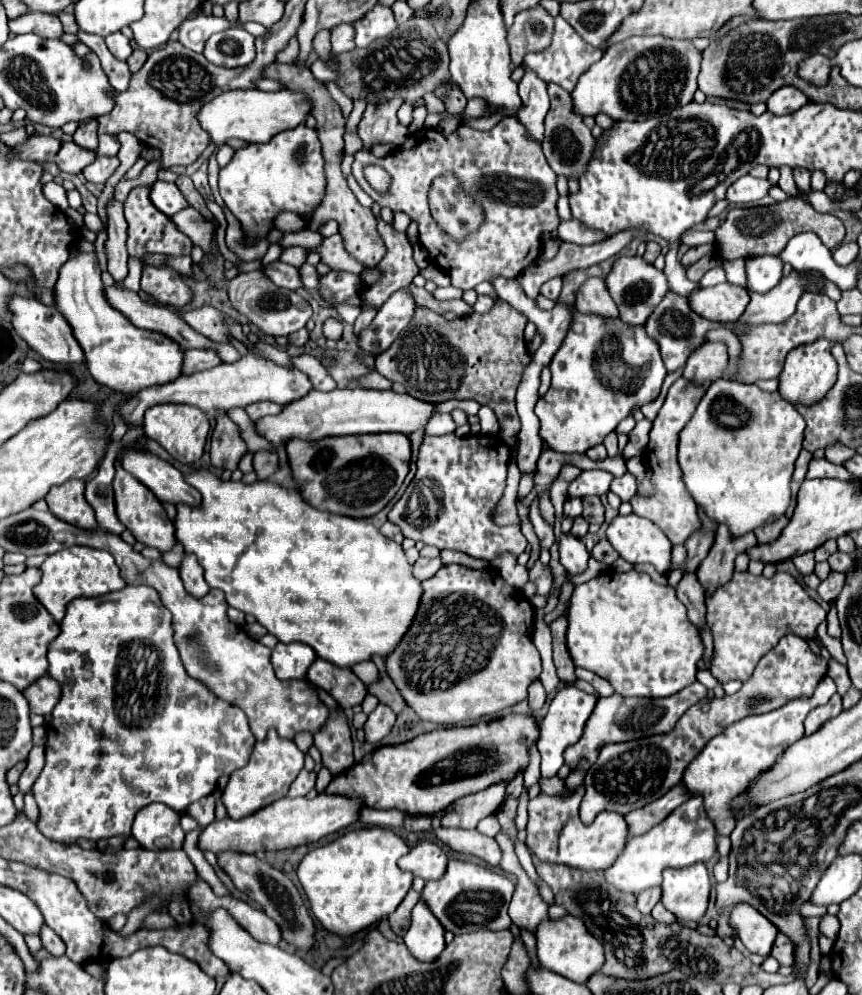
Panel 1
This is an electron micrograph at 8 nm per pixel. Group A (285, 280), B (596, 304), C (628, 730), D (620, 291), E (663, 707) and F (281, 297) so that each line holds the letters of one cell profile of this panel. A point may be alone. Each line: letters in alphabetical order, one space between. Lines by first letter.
A
B
C E
D
F

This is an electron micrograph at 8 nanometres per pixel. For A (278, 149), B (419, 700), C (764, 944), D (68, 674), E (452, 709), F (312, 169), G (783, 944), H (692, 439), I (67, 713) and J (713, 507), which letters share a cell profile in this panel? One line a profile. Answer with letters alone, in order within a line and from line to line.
A F
B E
C
D I
G
H J

